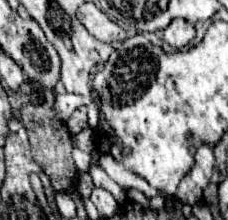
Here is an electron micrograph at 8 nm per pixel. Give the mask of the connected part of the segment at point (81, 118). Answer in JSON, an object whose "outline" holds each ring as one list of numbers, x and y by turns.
{"outline":[[87,106,75,108,75,112,73,112,71,118,67,120,67,128,69,128,69,132,71,132,73,136,79,134,83,128,87,128]]}

